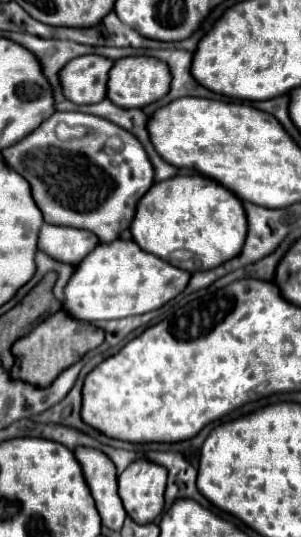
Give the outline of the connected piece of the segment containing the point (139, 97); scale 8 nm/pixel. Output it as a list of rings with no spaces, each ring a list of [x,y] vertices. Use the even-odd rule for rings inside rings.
[[[152,56],[124,58],[124,60],[114,62],[114,68],[110,72],[108,98],[120,108],[144,108],[144,106],[160,100],[162,96],[166,96],[170,82],[172,82],[170,68],[162,60],[156,60]]]

